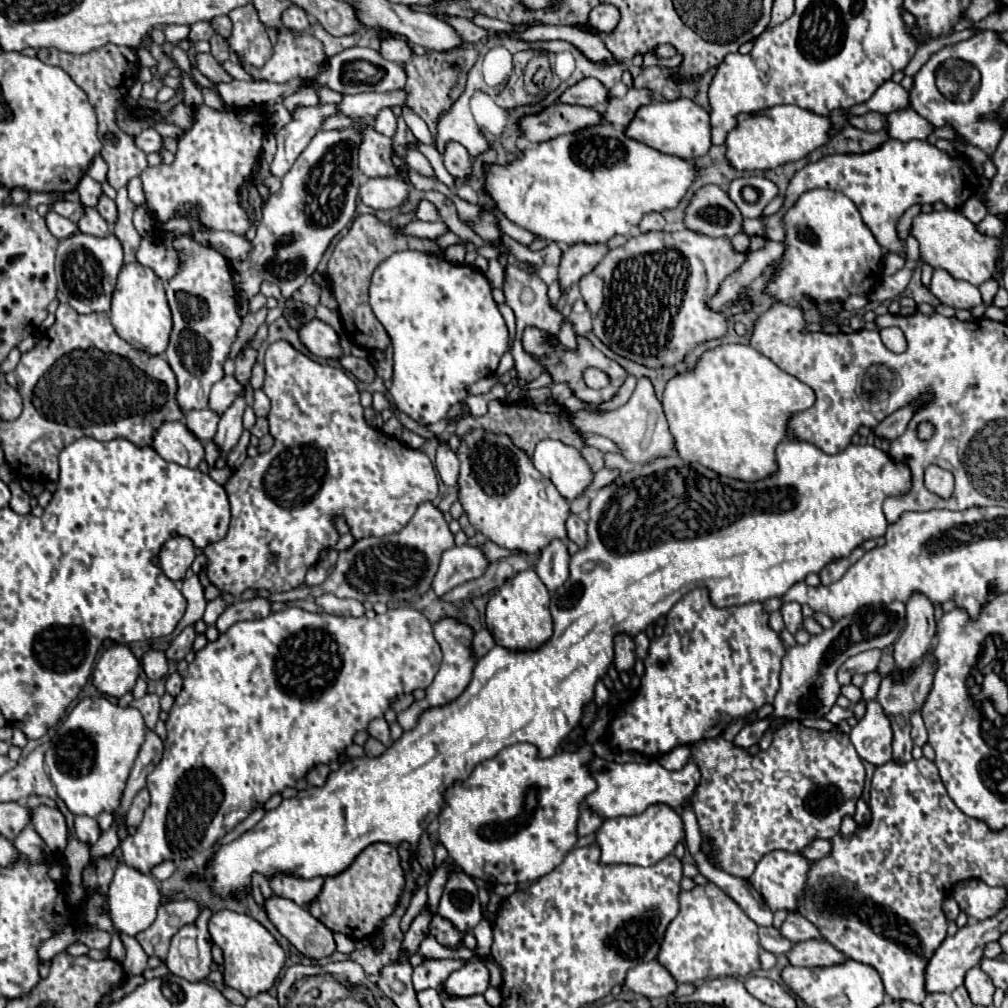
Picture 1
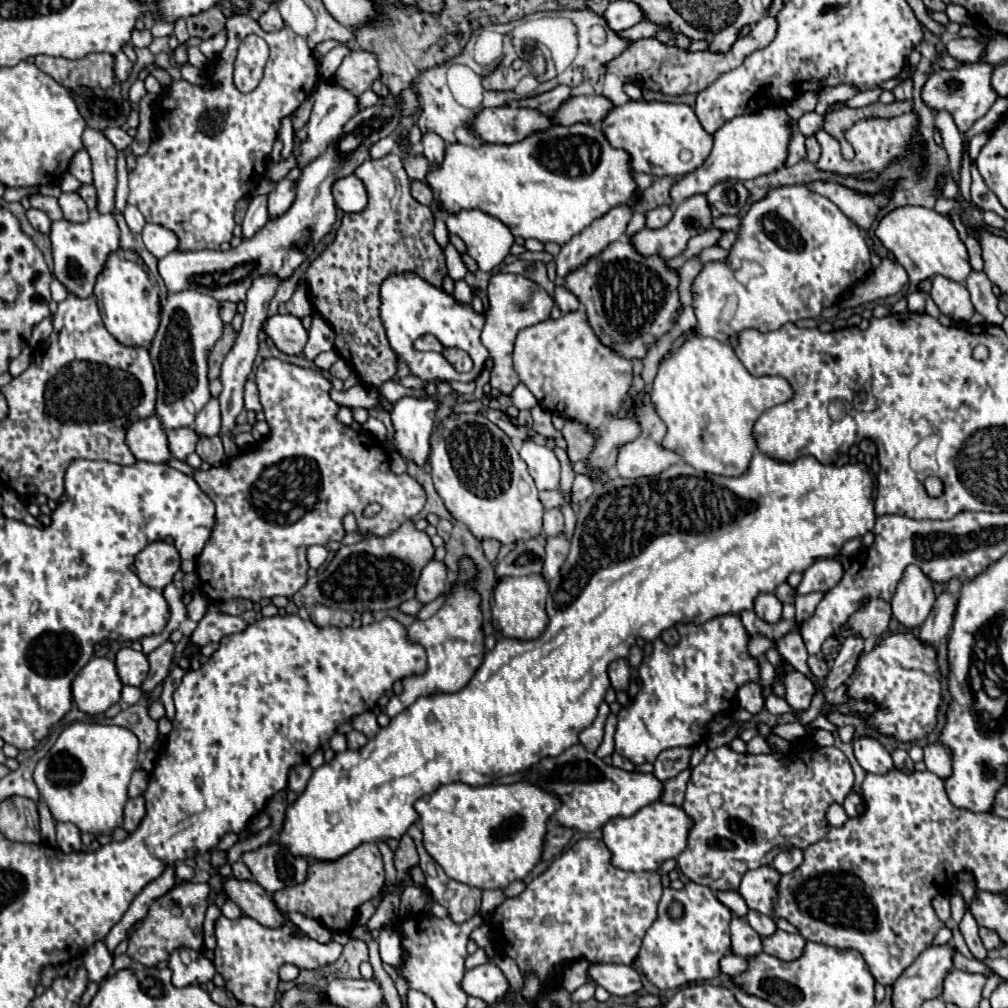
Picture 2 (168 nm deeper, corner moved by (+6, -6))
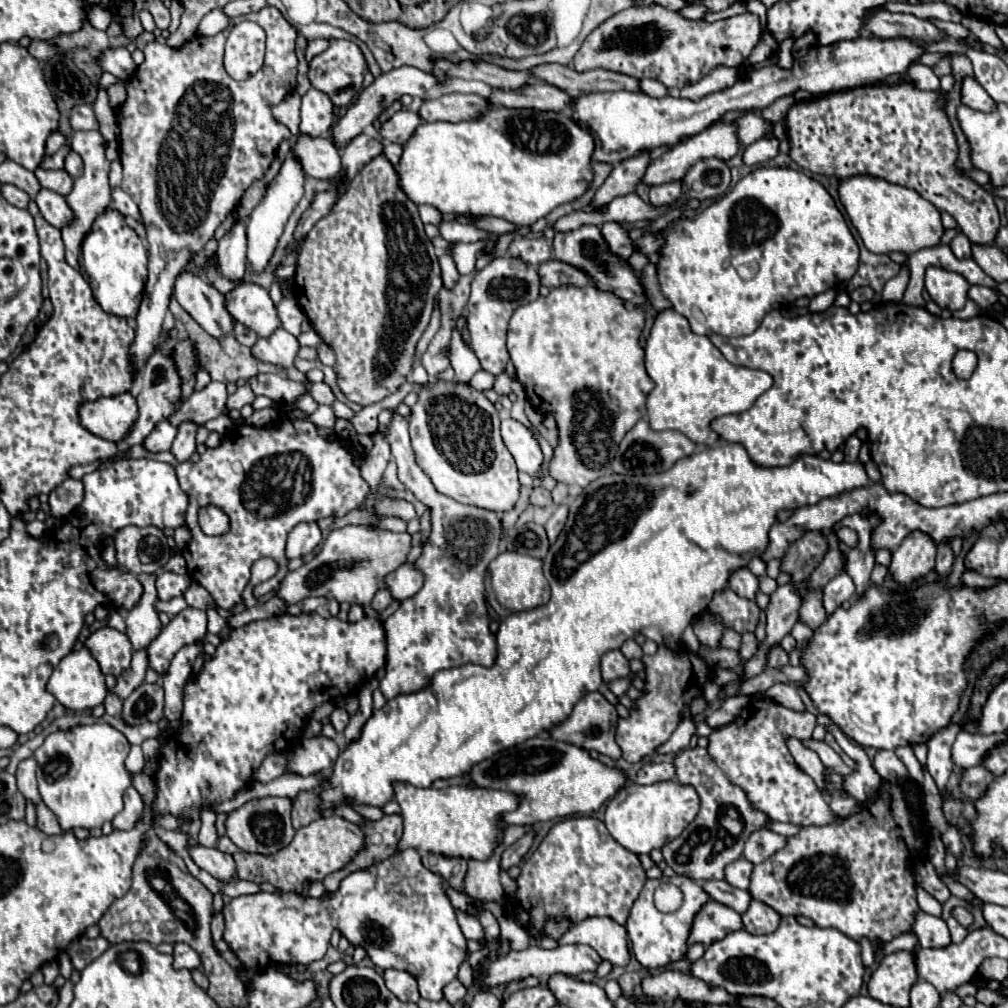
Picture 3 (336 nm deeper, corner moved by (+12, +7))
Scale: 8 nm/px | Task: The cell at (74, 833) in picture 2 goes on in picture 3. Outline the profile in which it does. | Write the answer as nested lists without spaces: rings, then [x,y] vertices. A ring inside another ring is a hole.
[[[42,803],[36,805],[36,827],[46,835],[60,835],[62,833],[62,827],[58,825],[58,819]]]

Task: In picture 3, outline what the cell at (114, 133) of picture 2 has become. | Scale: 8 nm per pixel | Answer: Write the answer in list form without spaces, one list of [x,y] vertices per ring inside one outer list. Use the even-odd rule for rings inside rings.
[[[74,105],[72,111],[70,111],[70,127],[72,127],[72,131],[98,129],[92,107],[90,105]]]

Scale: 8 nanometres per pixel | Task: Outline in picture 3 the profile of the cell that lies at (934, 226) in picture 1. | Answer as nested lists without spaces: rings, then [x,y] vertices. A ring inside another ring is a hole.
[[[856,175],[840,181],[838,195],[866,249],[872,253],[914,253],[918,249],[934,247],[940,243],[940,237],[944,233],[940,211],[912,189],[872,175]]]

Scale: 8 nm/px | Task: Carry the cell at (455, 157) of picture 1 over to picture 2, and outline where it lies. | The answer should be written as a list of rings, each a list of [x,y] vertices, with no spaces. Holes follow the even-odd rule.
[[[426,134],[422,136],[422,152],[424,156],[432,162],[432,164],[442,164],[444,160],[444,154],[446,154],[446,142],[436,136],[436,134]]]

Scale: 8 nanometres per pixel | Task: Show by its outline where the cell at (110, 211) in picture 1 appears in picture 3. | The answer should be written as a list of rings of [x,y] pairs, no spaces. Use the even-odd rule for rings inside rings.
[[[70,151],[64,159],[64,169],[70,173],[70,177],[78,177],[78,173],[82,173],[82,159],[76,151]]]

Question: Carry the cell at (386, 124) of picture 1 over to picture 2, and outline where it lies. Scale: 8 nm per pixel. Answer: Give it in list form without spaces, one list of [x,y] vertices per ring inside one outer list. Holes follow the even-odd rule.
[[[386,136],[382,140],[378,140],[372,148],[370,148],[370,158],[382,158],[388,152],[396,150],[396,140],[392,136]]]

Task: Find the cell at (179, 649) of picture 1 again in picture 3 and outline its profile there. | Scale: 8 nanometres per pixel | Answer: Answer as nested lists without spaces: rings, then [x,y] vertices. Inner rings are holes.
[[[138,651],[132,655],[132,663],[130,667],[116,677],[116,685],[114,685],[114,693],[120,697],[120,699],[126,699],[142,681],[144,681],[144,675],[146,675],[146,669],[148,669],[148,661],[146,661],[146,651]]]

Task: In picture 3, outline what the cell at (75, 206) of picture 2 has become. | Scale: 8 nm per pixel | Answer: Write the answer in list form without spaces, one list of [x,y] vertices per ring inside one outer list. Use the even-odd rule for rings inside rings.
[[[36,169],[36,179],[40,181],[42,187],[46,189],[52,189],[60,195],[66,195],[70,193],[70,185],[72,185],[72,177],[64,171],[64,169],[58,169],[58,171],[46,171],[46,169]]]

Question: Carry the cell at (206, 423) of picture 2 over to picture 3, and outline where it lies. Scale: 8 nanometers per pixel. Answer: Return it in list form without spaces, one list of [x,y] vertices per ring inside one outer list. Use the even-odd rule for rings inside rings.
[[[182,423],[178,427],[178,435],[170,447],[170,453],[174,455],[176,463],[188,461],[196,453],[196,441],[194,441],[196,431],[198,431],[196,423]]]

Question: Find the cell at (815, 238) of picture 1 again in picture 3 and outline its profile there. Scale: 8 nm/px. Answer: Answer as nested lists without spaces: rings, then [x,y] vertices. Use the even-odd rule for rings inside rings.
[[[760,167],[760,169],[754,169],[752,173],[742,177],[730,193],[726,193],[718,201],[710,203],[704,211],[696,213],[694,217],[680,217],[680,219],[668,223],[656,235],[664,239],[664,245],[660,249],[660,261],[656,263],[656,275],[658,275],[658,281],[660,281],[662,293],[672,303],[674,311],[688,319],[690,329],[696,335],[706,335],[706,337],[710,337],[712,333],[718,333],[722,337],[748,335],[748,333],[758,329],[758,325],[762,323],[762,317],[766,313],[770,313],[774,309],[780,309],[780,307],[792,303],[798,297],[814,297],[814,295],[818,295],[822,291],[828,291],[828,289],[834,289],[838,285],[844,285],[844,283],[848,283],[852,279],[852,275],[858,269],[858,253],[860,253],[858,245],[856,245],[856,241],[854,241],[854,237],[852,237],[842,213],[838,211],[834,199],[828,195],[828,191],[818,181],[814,181],[814,179],[806,177],[804,173],[794,171],[794,169],[782,169],[782,167]],[[752,263],[756,263],[754,277],[752,279],[742,279],[738,275],[738,267],[740,265],[752,265]]]

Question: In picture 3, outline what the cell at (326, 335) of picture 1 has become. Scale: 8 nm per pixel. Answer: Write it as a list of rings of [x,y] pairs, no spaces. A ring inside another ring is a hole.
[[[240,283],[226,293],[226,311],[234,321],[256,331],[260,337],[268,337],[280,327],[276,307],[266,289],[256,283]]]

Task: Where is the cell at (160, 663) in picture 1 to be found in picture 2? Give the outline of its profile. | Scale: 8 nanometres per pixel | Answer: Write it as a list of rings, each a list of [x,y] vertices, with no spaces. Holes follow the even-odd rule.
[[[122,648],[116,654],[116,666],[122,684],[132,684],[132,686],[140,686],[146,680],[150,668],[148,658],[132,648]]]

